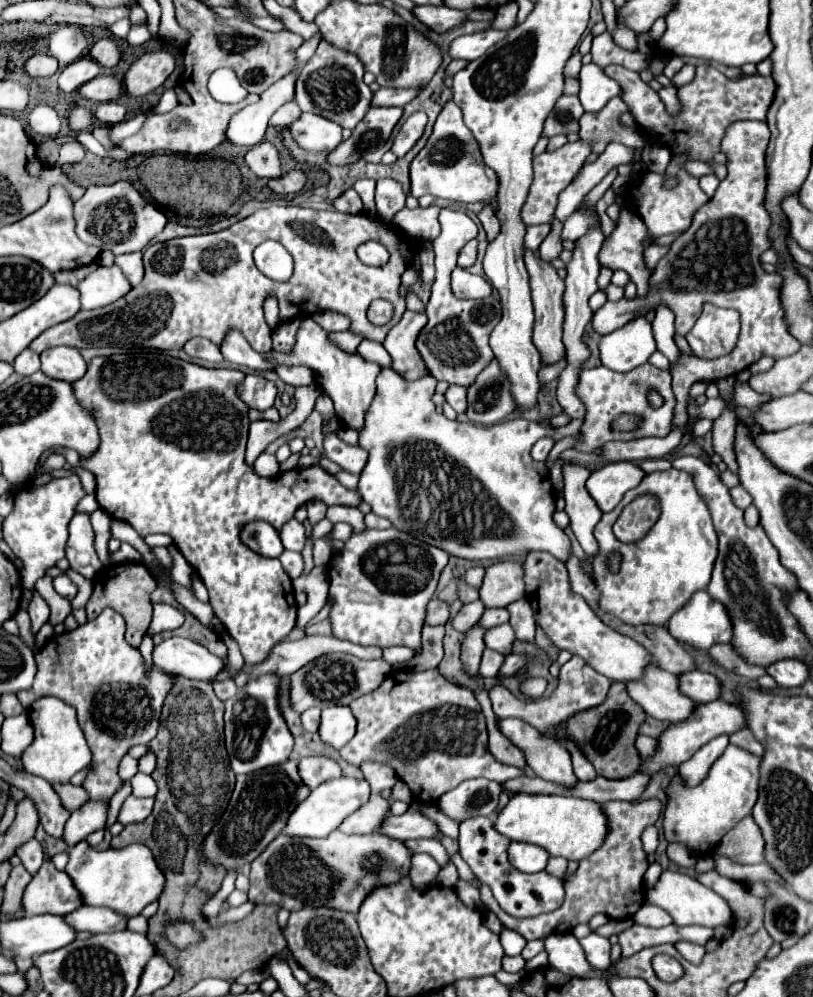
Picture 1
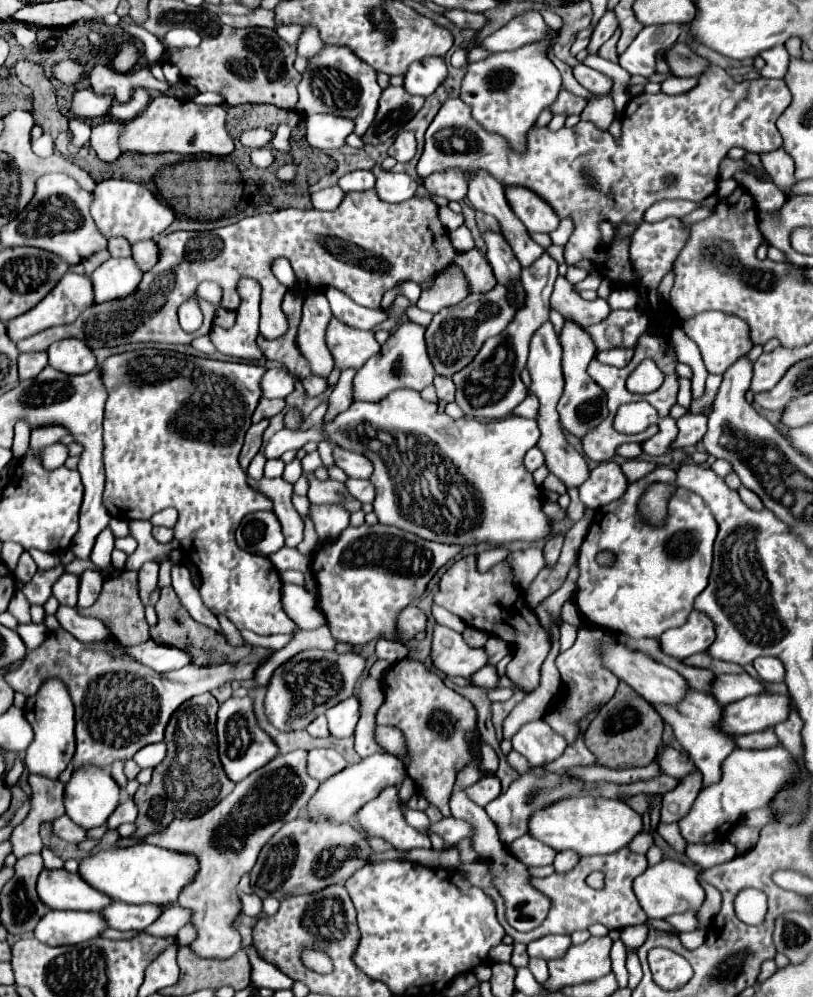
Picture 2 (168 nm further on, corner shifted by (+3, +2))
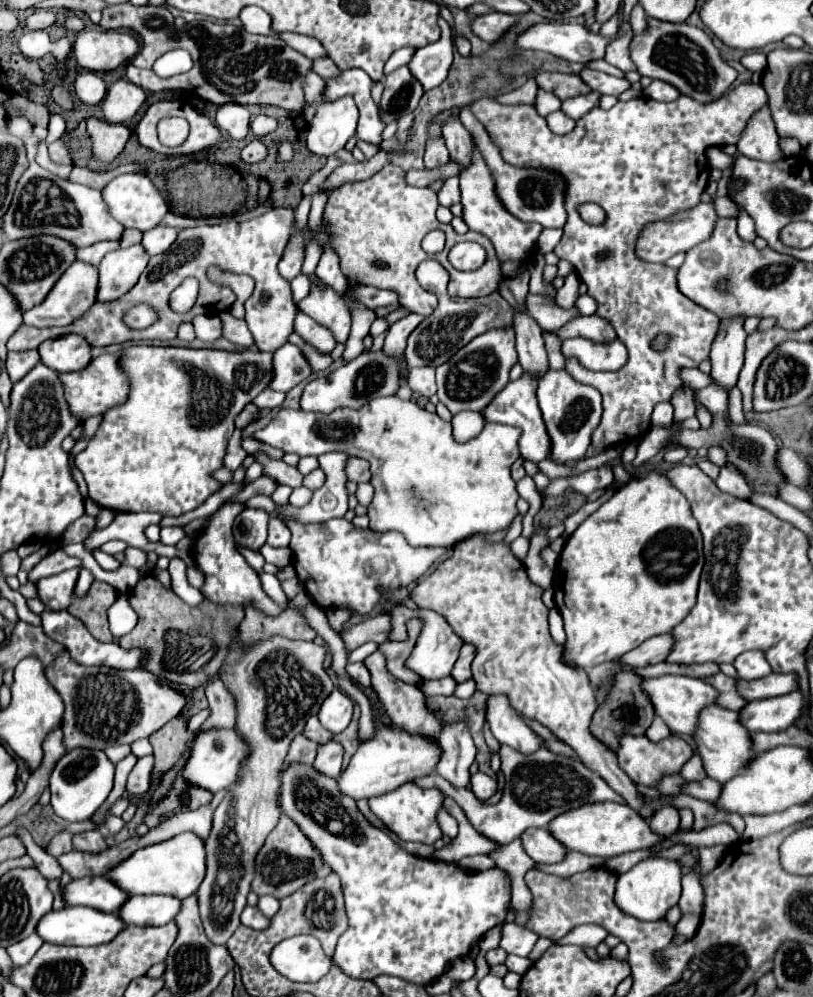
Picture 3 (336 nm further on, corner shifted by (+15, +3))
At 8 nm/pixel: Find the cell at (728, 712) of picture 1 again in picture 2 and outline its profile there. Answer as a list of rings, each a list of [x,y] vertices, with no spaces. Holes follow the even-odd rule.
[[[777,694],[749,696],[743,698],[741,702],[731,702],[723,708],[721,730],[733,736],[759,732],[785,720],[789,710],[791,710],[791,700],[787,696],[777,696]]]

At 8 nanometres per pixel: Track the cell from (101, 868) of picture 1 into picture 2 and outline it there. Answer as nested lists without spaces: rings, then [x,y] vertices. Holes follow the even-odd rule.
[[[135,844],[127,848],[113,846],[91,854],[79,862],[81,878],[111,900],[125,904],[165,904],[177,902],[181,888],[195,876],[197,860],[187,854],[177,854],[153,844]]]

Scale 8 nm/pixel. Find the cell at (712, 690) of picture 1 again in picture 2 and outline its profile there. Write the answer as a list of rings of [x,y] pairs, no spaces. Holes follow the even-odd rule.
[[[721,674],[713,678],[713,686],[709,688],[709,694],[721,702],[721,706],[727,706],[735,700],[761,694],[763,684],[761,680],[751,678],[749,674]]]

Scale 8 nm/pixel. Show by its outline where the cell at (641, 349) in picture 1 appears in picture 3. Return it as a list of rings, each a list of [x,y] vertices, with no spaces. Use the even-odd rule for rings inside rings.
[[[583,337],[563,339],[563,357],[577,359],[585,369],[591,371],[617,371],[627,363],[627,349],[619,339],[609,343],[595,343]]]

